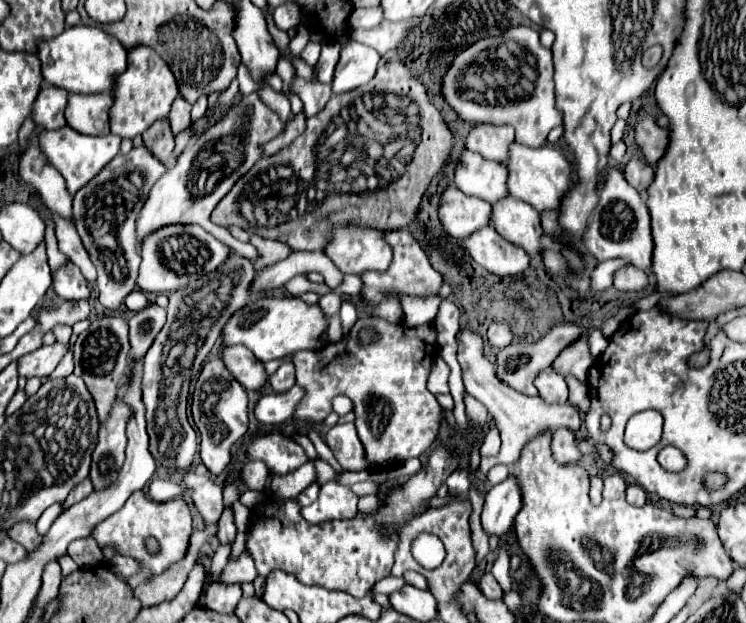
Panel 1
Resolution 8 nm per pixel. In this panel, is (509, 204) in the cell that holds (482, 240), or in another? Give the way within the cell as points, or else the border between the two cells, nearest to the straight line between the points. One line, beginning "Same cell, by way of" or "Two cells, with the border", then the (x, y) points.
Two cells, with the border (490, 225), (496, 229), (496, 232), (504, 240), (523, 248), (533, 261)

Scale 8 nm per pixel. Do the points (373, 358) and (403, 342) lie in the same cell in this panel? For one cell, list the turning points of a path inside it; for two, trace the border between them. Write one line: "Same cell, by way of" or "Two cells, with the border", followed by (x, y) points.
Same cell, by way of (388, 355)

